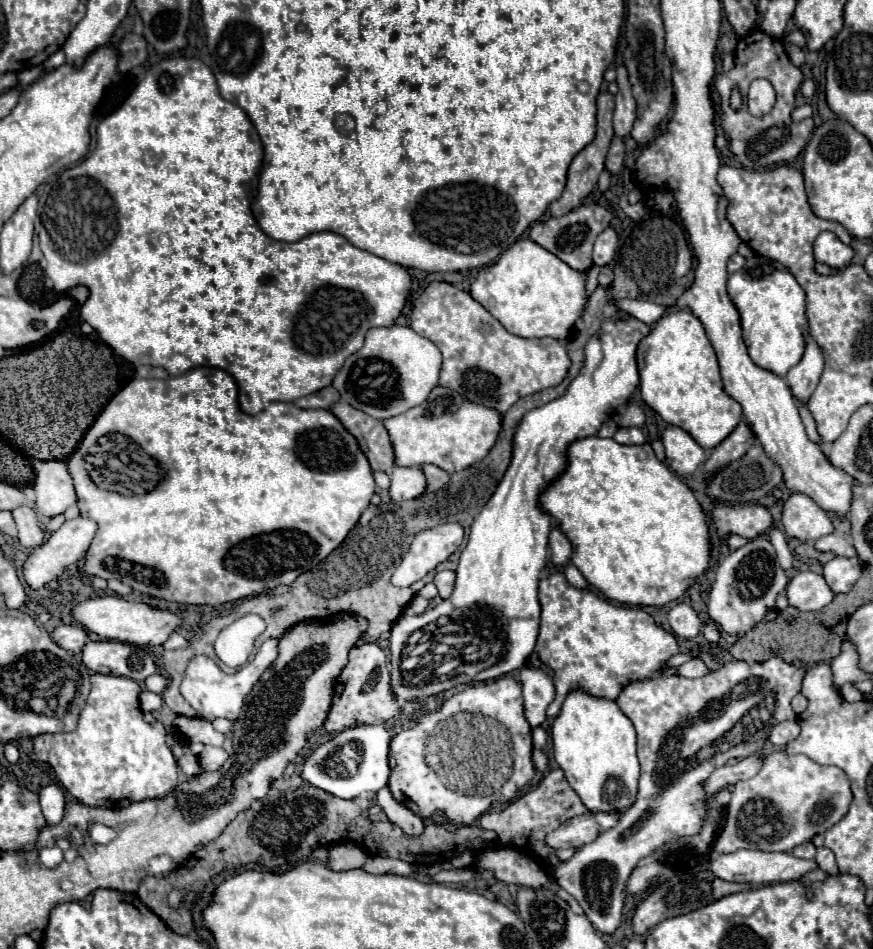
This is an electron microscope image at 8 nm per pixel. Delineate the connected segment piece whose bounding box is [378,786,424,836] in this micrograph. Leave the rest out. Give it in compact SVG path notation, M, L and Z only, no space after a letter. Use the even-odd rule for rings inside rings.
M386 786L378 792L378 804L386 810L388 820L392 824L398 824L406 834L418 836L424 830L424 820L420 816L416 816L410 808L404 808L404 804L394 800L392 792Z

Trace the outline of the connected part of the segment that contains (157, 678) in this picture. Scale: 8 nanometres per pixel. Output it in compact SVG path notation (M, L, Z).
M152 674L150 678L144 680L144 686L150 690L150 692L156 692L156 694L162 694L164 688L166 688L168 680L162 676L162 674Z

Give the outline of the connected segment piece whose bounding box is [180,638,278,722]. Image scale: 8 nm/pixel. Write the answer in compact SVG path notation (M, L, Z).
M278 638L266 640L262 644L262 648L256 652L254 660L250 664L246 664L244 668L240 668L238 672L234 672L234 674L222 672L218 668L218 664L208 656L194 656L188 662L188 668L184 672L184 678L182 678L182 684L180 684L180 694L196 710L196 718L200 718L200 720L208 720L208 722L214 722L216 718L236 720L242 706L244 706L246 694L260 680L262 672L276 660L276 656L278 656Z

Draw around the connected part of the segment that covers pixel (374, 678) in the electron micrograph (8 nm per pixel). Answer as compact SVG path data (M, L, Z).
M358 644L350 650L350 660L336 680L334 700L326 718L326 732L338 734L344 728L362 724L384 724L400 712L400 702L390 688L390 672L386 666L386 654L376 644Z

